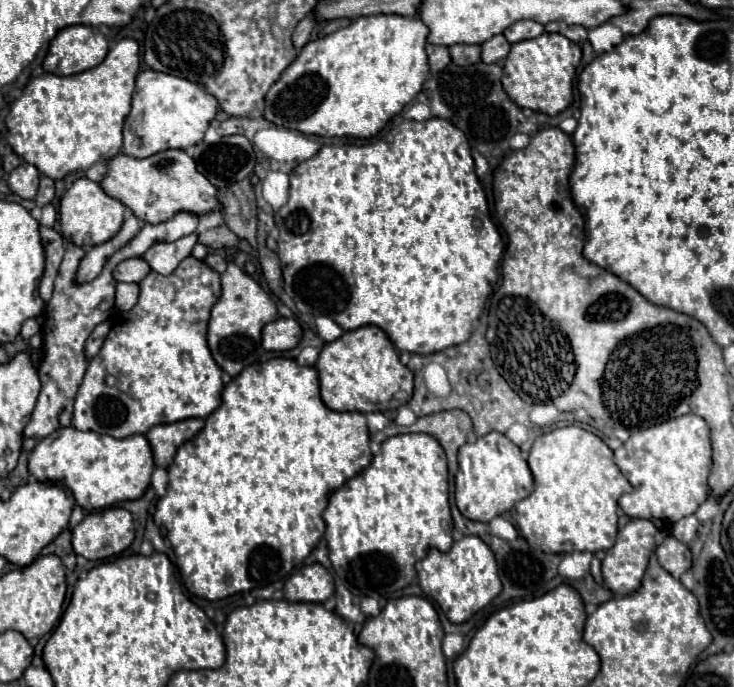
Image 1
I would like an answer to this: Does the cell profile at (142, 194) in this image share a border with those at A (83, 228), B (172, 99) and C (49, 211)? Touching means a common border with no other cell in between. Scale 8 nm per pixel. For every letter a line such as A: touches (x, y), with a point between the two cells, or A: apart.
A: touches (112, 197)
B: touches (151, 154)
C: apart

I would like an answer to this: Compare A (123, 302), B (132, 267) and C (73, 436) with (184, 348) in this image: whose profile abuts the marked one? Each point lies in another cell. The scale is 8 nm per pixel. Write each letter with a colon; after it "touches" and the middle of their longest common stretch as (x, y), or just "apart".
A: touches (136, 301)
B: touches (144, 277)
C: touches (107, 434)

